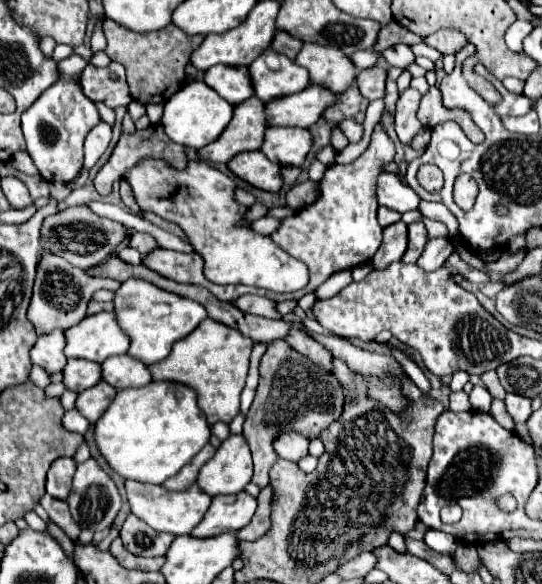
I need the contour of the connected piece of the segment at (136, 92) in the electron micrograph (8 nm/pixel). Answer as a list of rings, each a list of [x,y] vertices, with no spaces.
[[[105,20],[103,22],[103,32],[107,36],[107,48],[105,54],[115,60],[121,62],[127,70],[127,84],[131,90],[131,96],[141,102],[141,100],[169,100],[171,94],[175,94],[183,82],[185,82],[185,66],[189,64],[189,58],[193,54],[193,50],[197,50],[203,42],[203,36],[187,36],[181,28],[177,28],[175,24],[165,26],[163,30],[157,32],[133,32],[127,30],[125,26],[113,22],[113,20]]]

